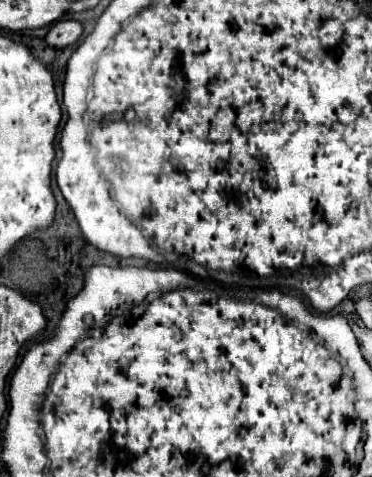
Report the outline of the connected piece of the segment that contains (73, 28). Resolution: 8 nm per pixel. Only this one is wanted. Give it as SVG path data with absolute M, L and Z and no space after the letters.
M60 20L46 34L46 42L50 46L56 46L56 48L68 46L68 44L74 44L80 38L82 30L84 28L82 28L82 24L78 20Z

